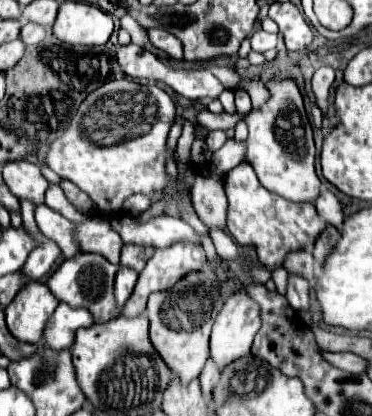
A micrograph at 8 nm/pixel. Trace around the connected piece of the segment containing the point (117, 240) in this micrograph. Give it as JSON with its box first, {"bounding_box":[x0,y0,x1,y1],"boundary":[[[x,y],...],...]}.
{"bounding_box":[45,80,181,264],"boundary":[[[111,80],[105,86],[97,88],[95,92],[91,92],[79,106],[77,114],[73,116],[73,122],[69,124],[69,128],[65,130],[65,134],[61,134],[59,138],[55,138],[49,144],[49,150],[45,154],[45,164],[57,172],[61,178],[73,180],[85,194],[89,194],[89,198],[93,200],[93,204],[97,206],[101,216],[89,218],[83,224],[75,226],[75,242],[79,244],[81,252],[95,252],[105,256],[111,264],[119,264],[119,252],[121,252],[121,236],[117,232],[111,230],[109,220],[117,214],[123,212],[123,202],[131,196],[131,194],[147,194],[153,198],[154,203],[163,198],[170,199],[168,206],[164,210],[164,215],[171,217],[180,217],[178,208],[179,196],[181,196],[181,182],[179,176],[176,179],[176,193],[173,196],[165,196],[165,184],[167,184],[167,176],[165,176],[165,158],[167,158],[167,134],[169,128],[175,120],[175,102],[173,98],[163,92],[159,86],[153,84],[137,84],[133,80]]]}

